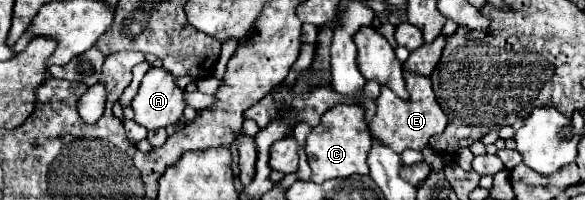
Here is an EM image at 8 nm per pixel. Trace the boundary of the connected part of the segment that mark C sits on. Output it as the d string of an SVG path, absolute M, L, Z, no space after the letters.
M338 104L332 110L328 110L322 116L322 122L312 128L312 132L306 136L306 154L308 164L312 168L312 180L316 184L322 184L330 178L348 178L354 174L368 174L368 152L372 146L372 136L368 132L366 116L358 106L346 106Z

